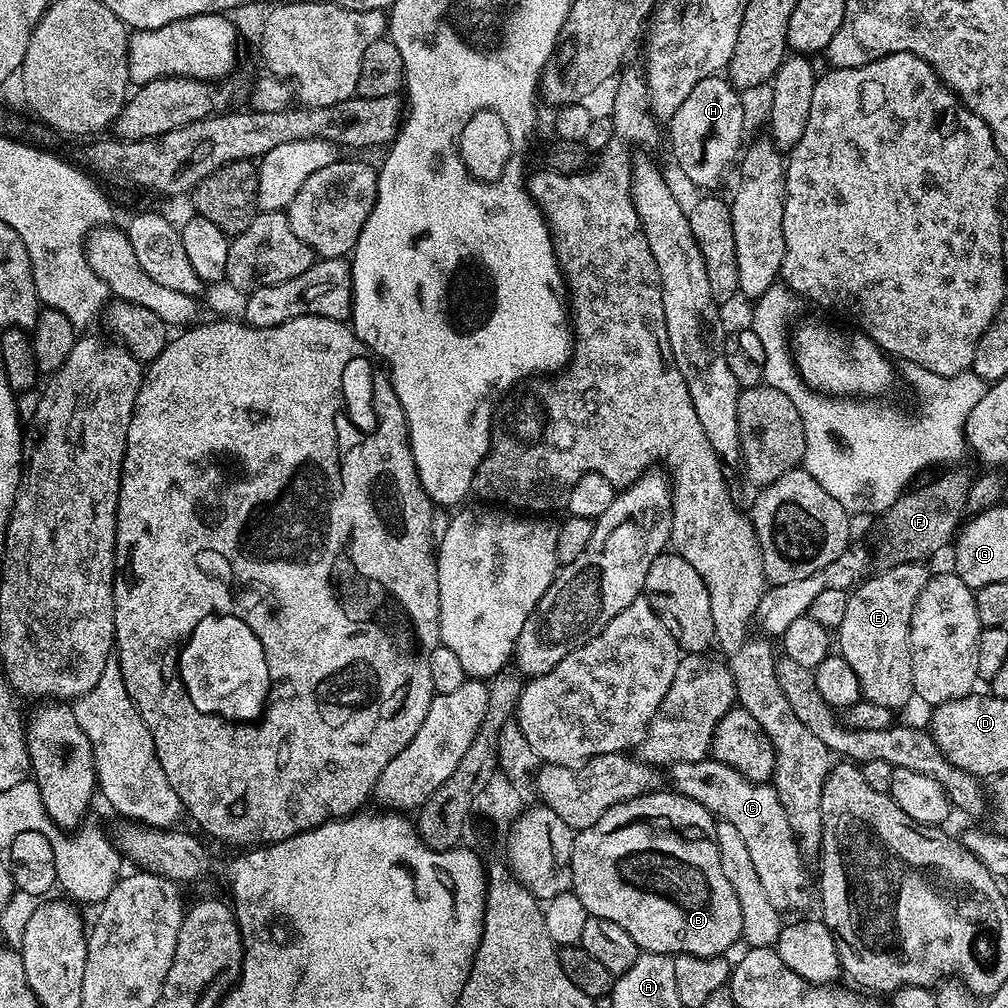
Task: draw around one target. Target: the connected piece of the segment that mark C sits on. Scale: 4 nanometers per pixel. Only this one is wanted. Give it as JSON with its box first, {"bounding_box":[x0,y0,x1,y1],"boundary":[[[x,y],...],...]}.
{"bounding_box":[667,760,814,914],"boundary":[[[713,760],[698,762],[678,762],[667,765],[668,780],[671,791],[698,802],[716,820],[731,822],[746,842],[754,871],[758,874],[758,882],[762,882],[762,891],[770,898],[770,906],[774,906],[781,914],[788,914],[795,908],[804,908],[813,903],[814,892],[808,889],[808,868],[806,857],[801,852],[790,824],[786,822],[786,810],[782,810],[782,802],[778,802],[778,794],[771,783],[756,784],[748,780],[738,770]]]}

